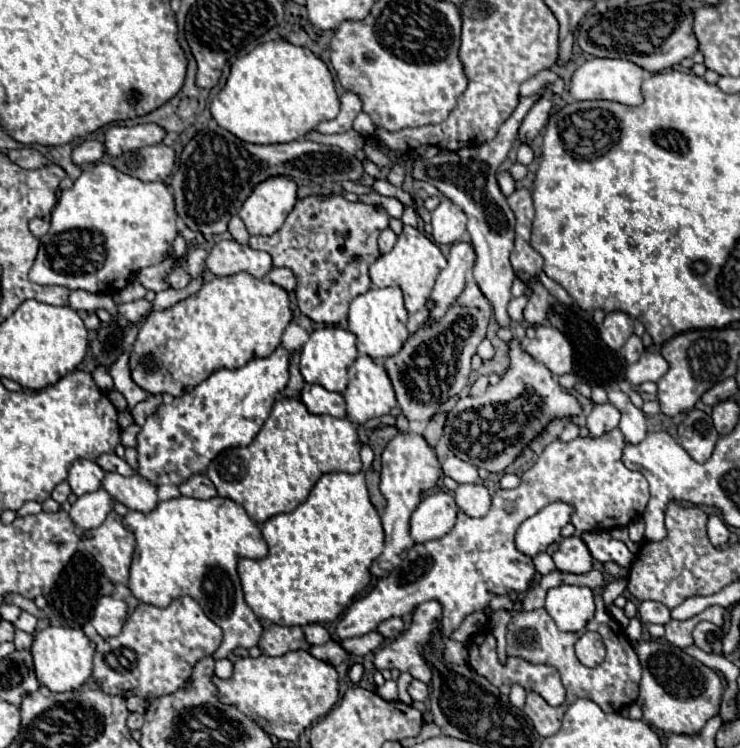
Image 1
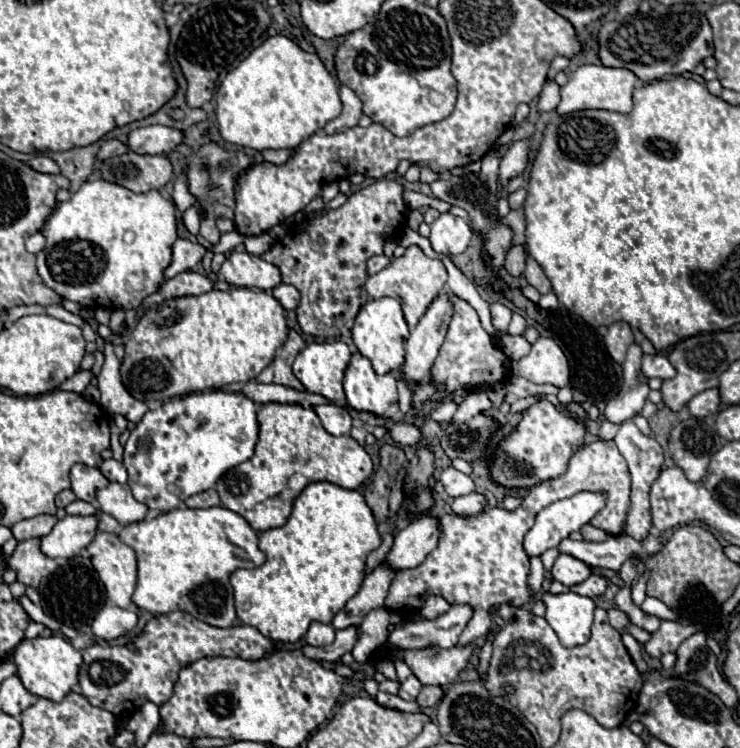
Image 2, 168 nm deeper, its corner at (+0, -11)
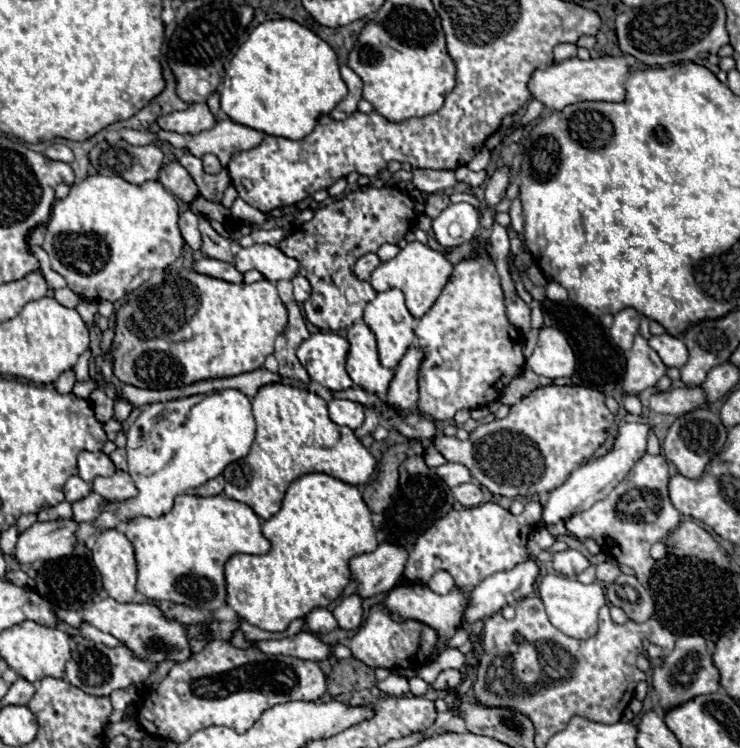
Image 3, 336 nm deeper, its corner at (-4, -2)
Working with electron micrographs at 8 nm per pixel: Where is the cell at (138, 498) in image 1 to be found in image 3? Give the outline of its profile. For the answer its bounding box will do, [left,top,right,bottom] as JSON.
[92,471,138,503]

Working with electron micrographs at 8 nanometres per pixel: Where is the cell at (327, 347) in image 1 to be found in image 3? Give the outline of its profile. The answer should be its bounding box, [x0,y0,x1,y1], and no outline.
[298,333,352,389]

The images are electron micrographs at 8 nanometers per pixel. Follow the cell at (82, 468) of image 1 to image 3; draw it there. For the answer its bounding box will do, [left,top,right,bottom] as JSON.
[78,451,114,483]

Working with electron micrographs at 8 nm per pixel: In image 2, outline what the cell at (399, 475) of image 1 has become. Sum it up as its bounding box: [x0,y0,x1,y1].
[332,566,396,630]

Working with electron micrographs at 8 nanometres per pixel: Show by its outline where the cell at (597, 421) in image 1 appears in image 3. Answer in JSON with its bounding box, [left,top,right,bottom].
[624,335,666,395]

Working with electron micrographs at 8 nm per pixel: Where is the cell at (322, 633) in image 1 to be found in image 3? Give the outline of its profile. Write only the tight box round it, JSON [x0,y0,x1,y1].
[306,609,338,635]

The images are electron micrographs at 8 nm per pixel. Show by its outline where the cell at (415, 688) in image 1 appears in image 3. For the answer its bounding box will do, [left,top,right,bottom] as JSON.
[432,669,462,691]

